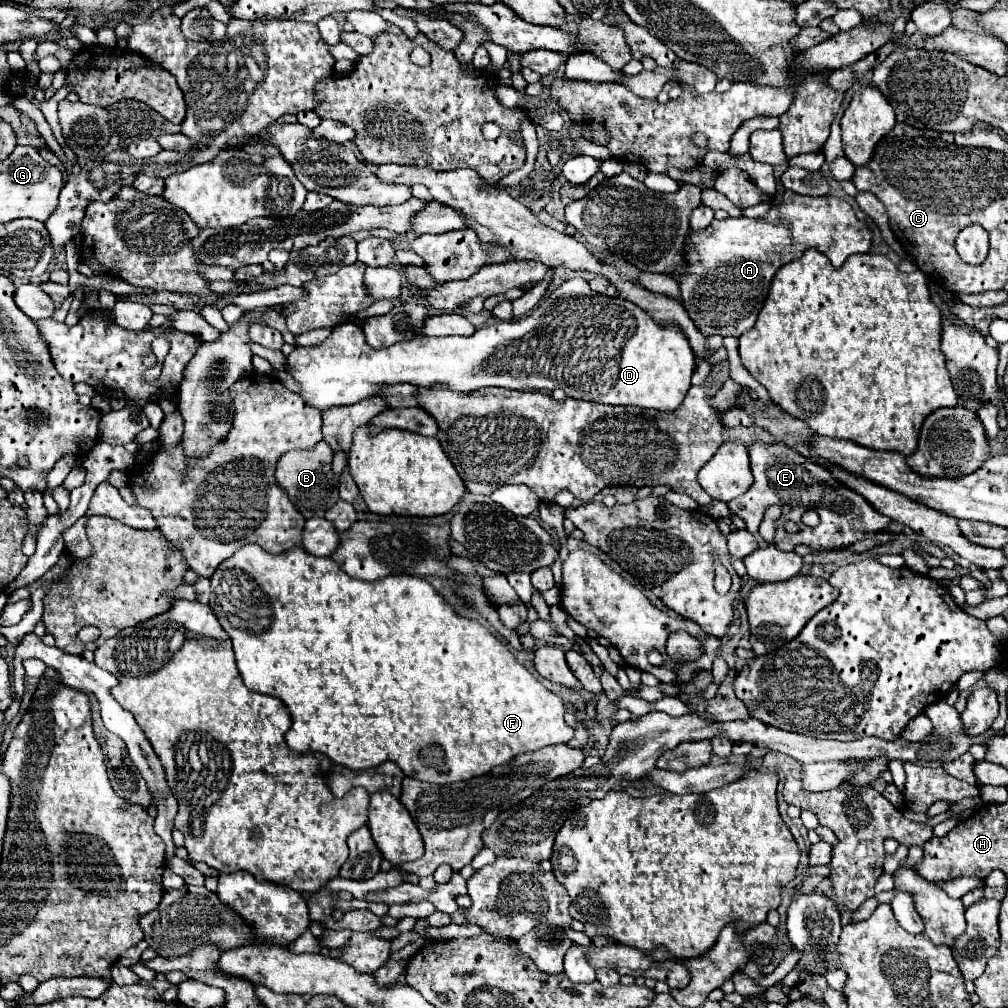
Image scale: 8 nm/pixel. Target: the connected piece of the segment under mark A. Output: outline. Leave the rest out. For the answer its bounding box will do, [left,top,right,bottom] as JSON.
[675,191,872,337]

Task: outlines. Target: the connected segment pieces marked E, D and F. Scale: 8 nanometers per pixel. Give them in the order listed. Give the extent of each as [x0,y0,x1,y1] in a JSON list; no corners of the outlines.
[[729,443,891,551],[287,277,695,411],[209,545,573,783]]

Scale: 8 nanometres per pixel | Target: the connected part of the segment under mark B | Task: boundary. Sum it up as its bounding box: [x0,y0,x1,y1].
[275,441,339,519]

